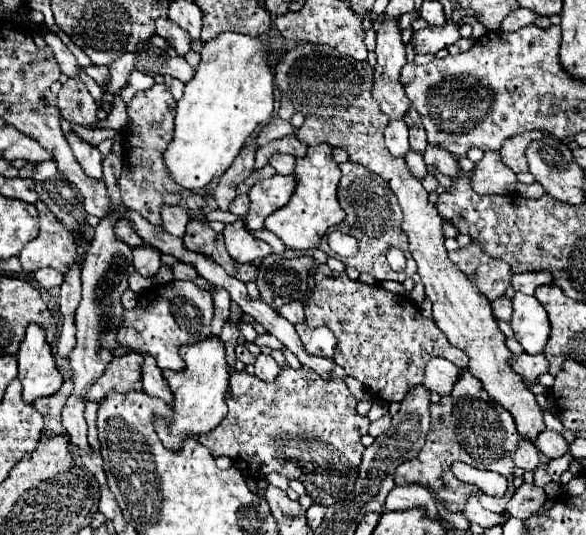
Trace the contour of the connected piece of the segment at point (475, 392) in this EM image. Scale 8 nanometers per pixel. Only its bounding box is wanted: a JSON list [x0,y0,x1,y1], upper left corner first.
[395,370,519,514]

